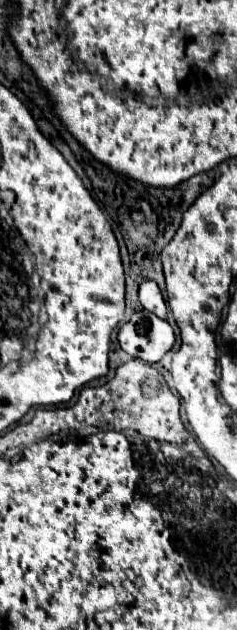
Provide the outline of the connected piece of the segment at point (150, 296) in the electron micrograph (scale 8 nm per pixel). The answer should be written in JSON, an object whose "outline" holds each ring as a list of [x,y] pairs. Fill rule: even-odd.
{"outline":[[[144,281],[138,289],[138,299],[146,311],[158,315],[160,319],[166,319],[166,301],[156,281]]]}

